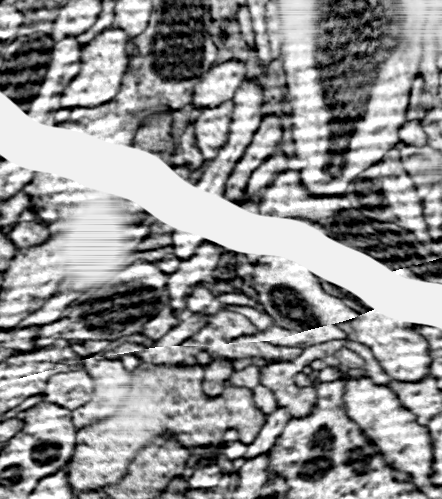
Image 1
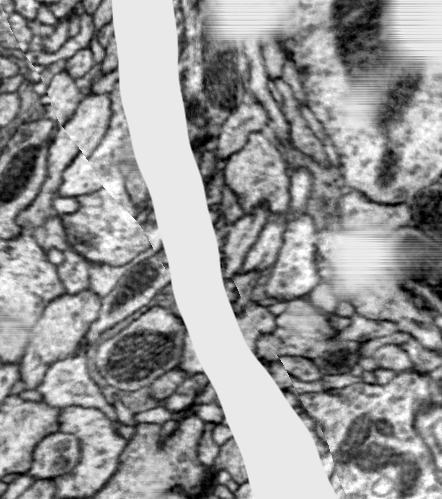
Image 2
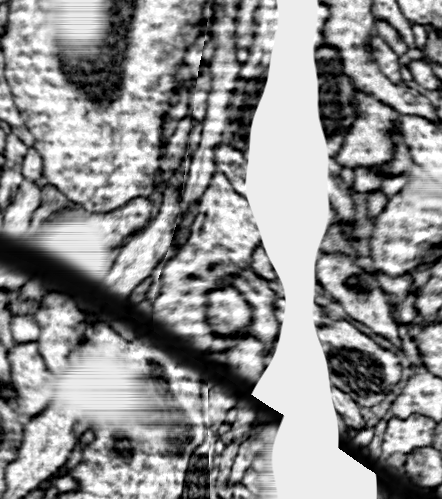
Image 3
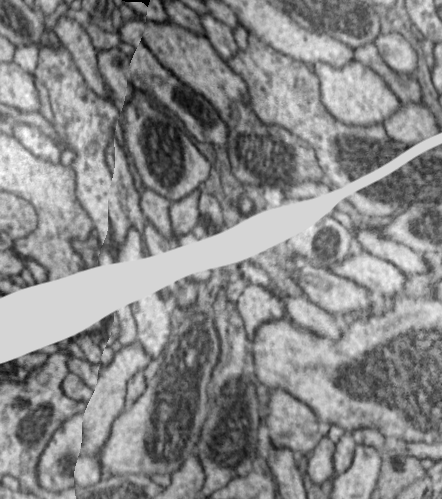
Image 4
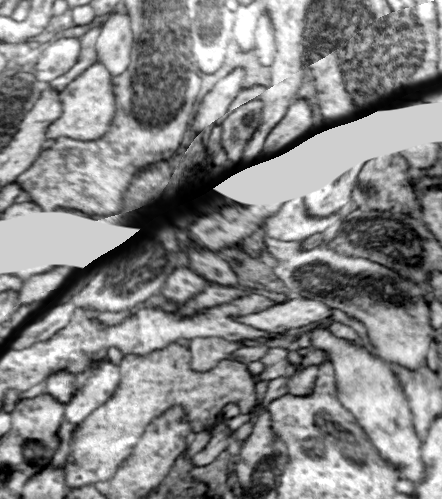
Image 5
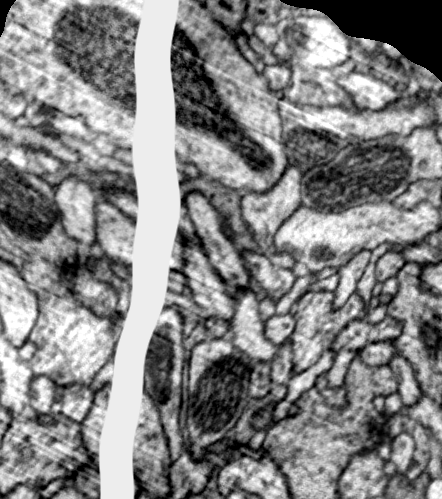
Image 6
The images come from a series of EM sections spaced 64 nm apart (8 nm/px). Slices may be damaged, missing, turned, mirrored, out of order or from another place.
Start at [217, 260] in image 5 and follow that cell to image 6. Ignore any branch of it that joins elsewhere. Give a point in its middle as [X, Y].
[278, 328]

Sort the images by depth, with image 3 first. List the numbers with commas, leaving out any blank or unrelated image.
3, 2, 6, 1, 5, 4

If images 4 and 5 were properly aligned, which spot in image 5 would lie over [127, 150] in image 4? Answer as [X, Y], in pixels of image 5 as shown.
[136, 298]

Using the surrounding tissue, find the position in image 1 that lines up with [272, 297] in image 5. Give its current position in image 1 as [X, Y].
[249, 314]

